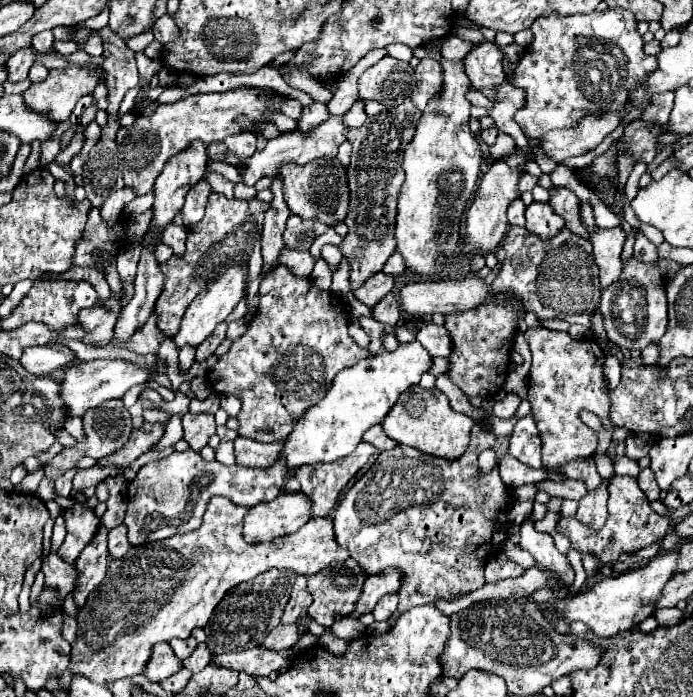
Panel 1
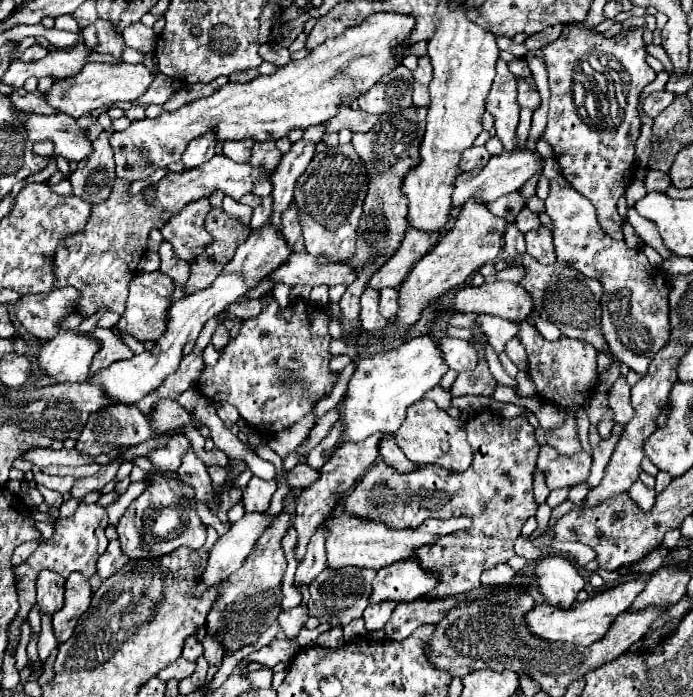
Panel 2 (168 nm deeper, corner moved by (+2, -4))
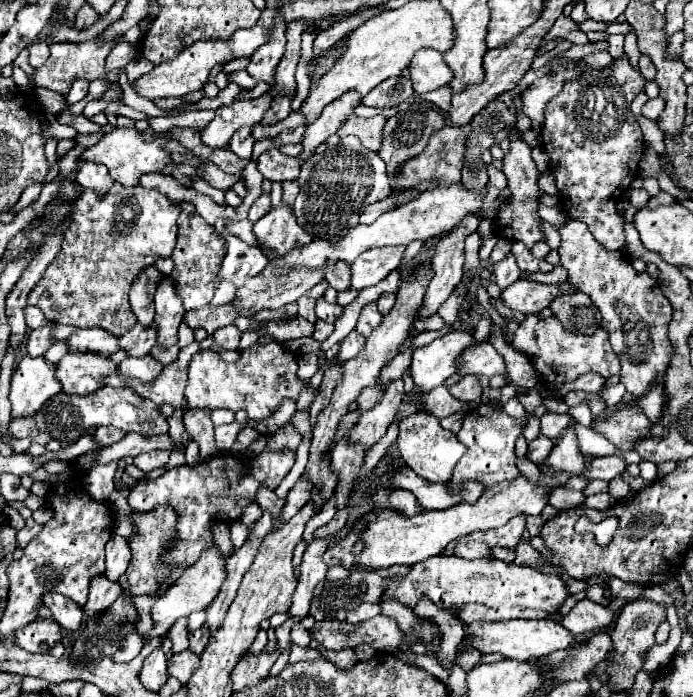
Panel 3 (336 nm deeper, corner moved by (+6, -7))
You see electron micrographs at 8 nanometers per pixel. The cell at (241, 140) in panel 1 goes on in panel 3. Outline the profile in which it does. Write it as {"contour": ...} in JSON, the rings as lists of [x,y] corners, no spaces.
{"contour":[[[242,126],[240,130],[236,130],[236,134],[230,138],[228,148],[244,160],[252,158],[252,148],[254,148],[254,138],[252,138],[252,126]]]}

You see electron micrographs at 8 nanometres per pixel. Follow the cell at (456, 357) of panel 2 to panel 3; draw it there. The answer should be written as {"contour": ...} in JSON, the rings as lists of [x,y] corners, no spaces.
{"contour":[[[478,344],[470,346],[462,356],[460,356],[460,374],[484,374],[484,376],[508,376],[506,362],[496,352],[492,344]]]}

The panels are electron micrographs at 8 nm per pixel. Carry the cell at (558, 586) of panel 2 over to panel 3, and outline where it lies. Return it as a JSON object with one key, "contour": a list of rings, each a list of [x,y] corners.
{"contour":[[[580,600],[574,610],[562,618],[562,626],[570,630],[574,636],[584,632],[600,632],[606,630],[614,620],[614,610],[600,604],[594,604],[590,600]]]}

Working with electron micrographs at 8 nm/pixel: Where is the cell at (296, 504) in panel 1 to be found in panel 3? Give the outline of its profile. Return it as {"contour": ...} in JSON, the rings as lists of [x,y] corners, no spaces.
{"contour":[[[214,546],[212,550],[208,550],[208,554],[202,554],[200,560],[192,566],[188,566],[188,570],[184,570],[184,574],[174,582],[174,586],[162,596],[156,600],[156,604],[150,608],[150,618],[154,622],[154,628],[146,634],[142,634],[144,640],[150,640],[150,638],[156,638],[156,636],[162,636],[166,634],[174,622],[182,616],[190,616],[192,612],[198,612],[198,610],[204,610],[212,598],[216,598],[216,594],[220,592],[220,586],[224,582],[224,558],[220,556],[218,548]]]}

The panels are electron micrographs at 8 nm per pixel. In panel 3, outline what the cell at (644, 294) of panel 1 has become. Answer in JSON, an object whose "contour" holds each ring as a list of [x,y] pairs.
{"contour":[[[568,218],[566,226],[560,228],[560,236],[562,236],[562,244],[560,244],[558,252],[560,252],[562,266],[568,270],[568,282],[576,282],[576,286],[580,286],[580,290],[586,292],[592,298],[592,302],[600,308],[602,328],[606,328],[610,332],[610,344],[622,364],[620,382],[626,386],[626,392],[630,392],[632,396],[644,394],[648,390],[652,378],[656,374],[660,374],[660,370],[666,370],[670,356],[674,352],[674,346],[667,335],[670,320],[672,320],[672,304],[668,302],[668,298],[664,298],[664,294],[654,278],[650,278],[646,272],[636,272],[632,268],[632,262],[626,260],[624,256],[620,256],[618,252],[604,250],[592,238],[592,234],[584,226],[584,222],[576,222],[576,220]]]}

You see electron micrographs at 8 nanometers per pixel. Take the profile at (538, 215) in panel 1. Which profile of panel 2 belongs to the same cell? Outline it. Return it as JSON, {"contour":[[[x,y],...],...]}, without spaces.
{"contour":[[[540,225],[538,229],[532,229],[526,233],[526,253],[544,265],[550,265],[556,261],[552,231],[546,225]]]}

